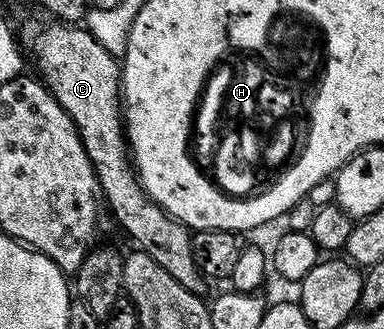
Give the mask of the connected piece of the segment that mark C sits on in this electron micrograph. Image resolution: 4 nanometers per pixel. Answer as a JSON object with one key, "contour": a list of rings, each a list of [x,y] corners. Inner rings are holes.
{"contour":[[[29,18],[23,26],[37,60],[36,73],[55,96],[57,103],[71,116],[93,171],[97,173],[97,184],[104,205],[105,202],[109,205],[118,224],[137,241],[136,245],[151,255],[168,274],[175,276],[183,288],[200,291],[203,270],[193,252],[189,227],[182,226],[167,211],[156,206],[137,181],[125,133],[121,62],[118,55],[107,52],[107,48],[103,48],[103,44],[99,44],[99,40],[95,40],[95,36],[91,36],[84,25],[41,18]]]}

